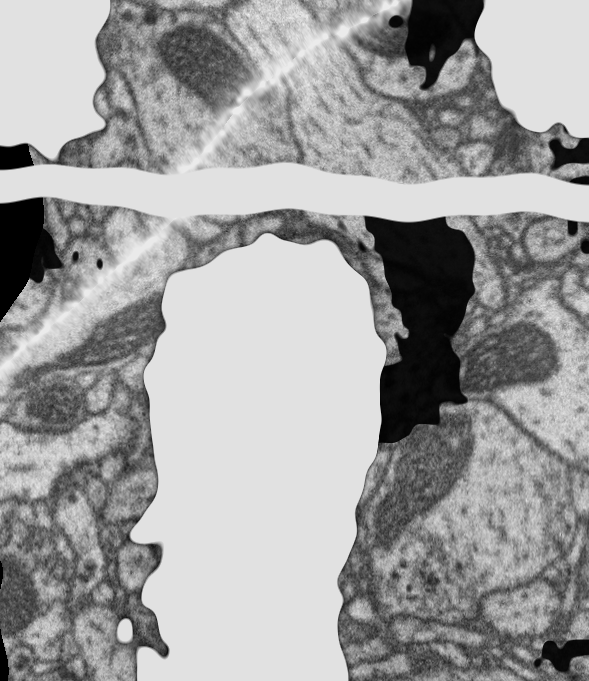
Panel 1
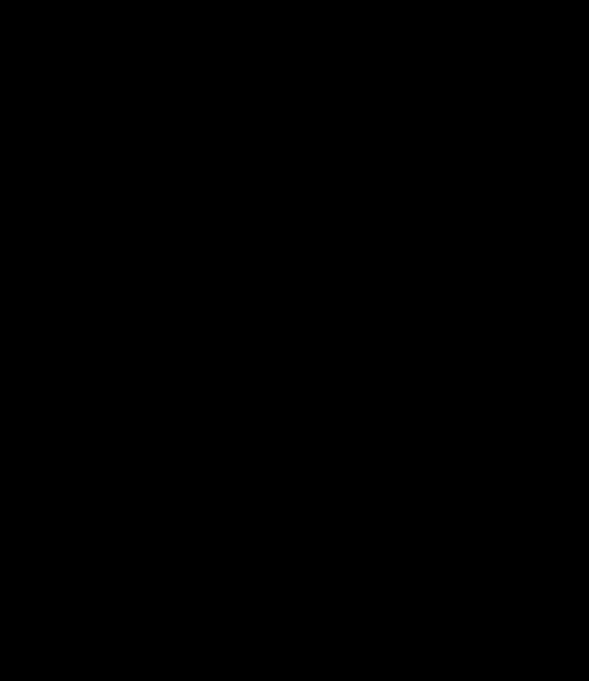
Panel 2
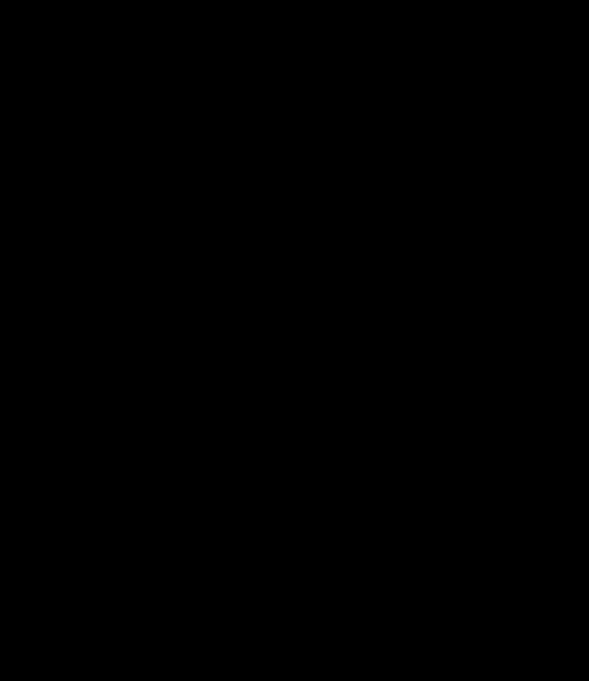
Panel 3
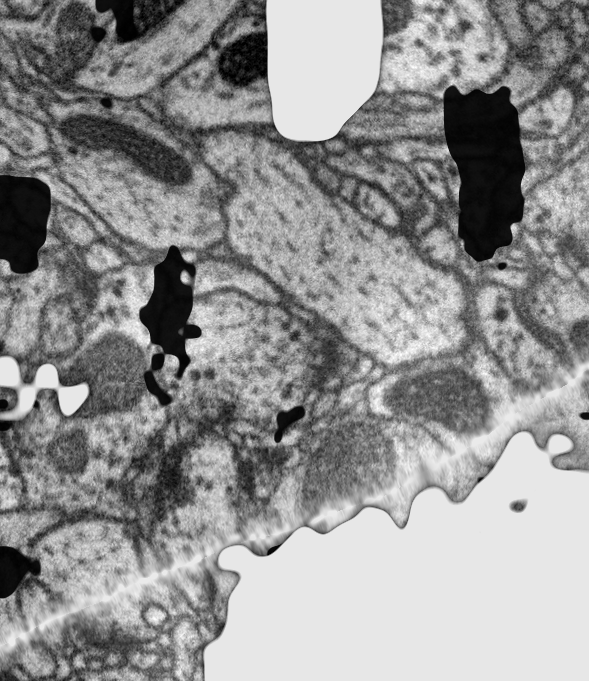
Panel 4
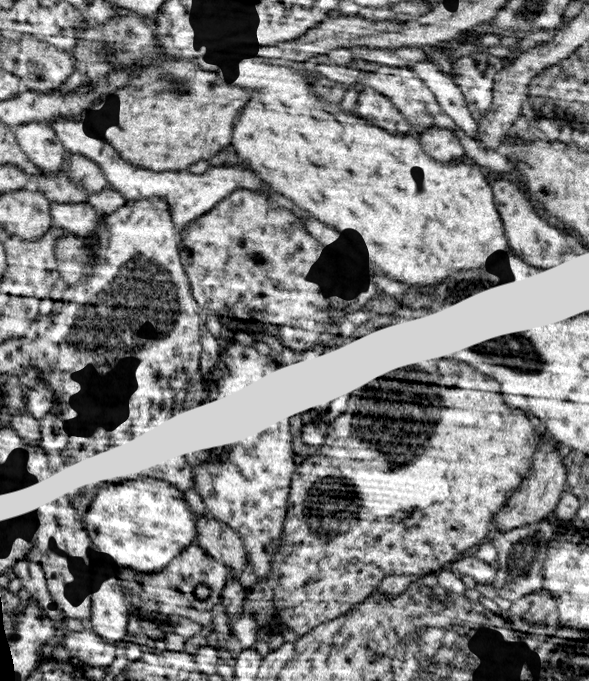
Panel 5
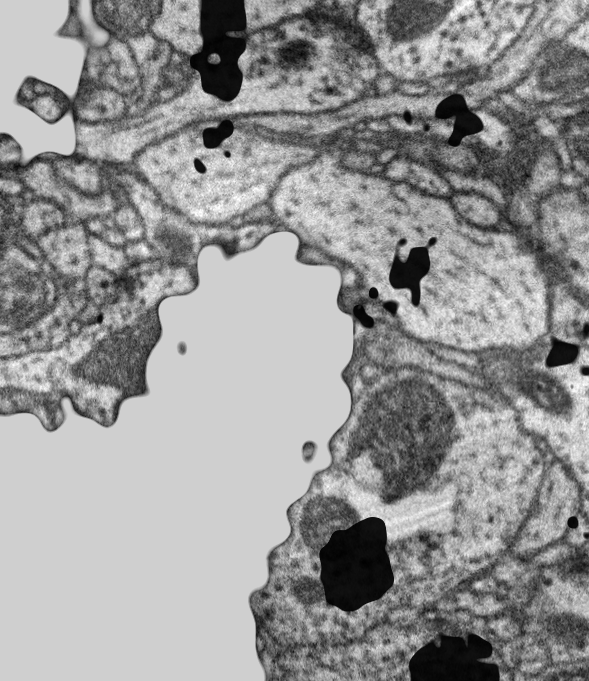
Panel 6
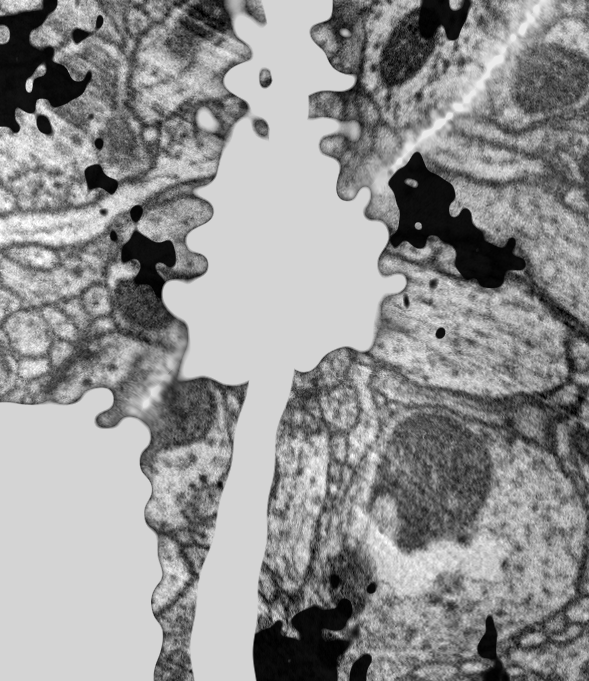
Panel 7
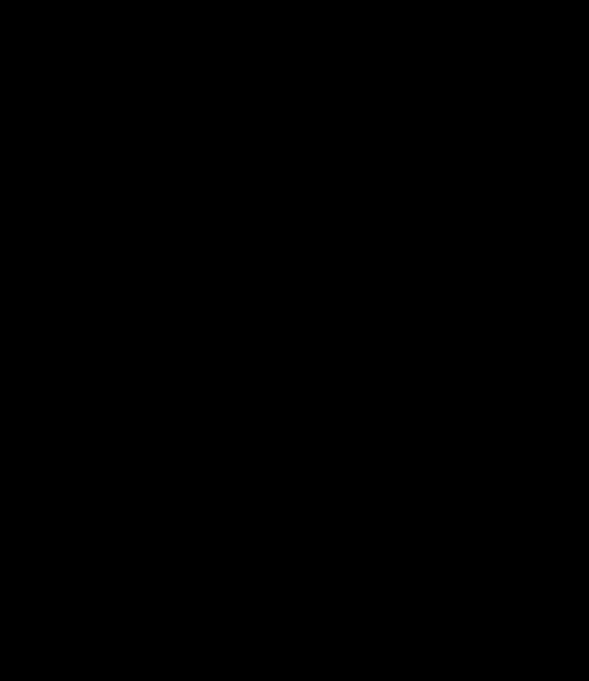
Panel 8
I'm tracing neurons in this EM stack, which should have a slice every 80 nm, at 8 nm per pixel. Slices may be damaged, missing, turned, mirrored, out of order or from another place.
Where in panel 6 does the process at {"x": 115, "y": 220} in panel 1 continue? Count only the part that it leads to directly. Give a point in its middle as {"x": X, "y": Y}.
{"x": 85, "y": 176}

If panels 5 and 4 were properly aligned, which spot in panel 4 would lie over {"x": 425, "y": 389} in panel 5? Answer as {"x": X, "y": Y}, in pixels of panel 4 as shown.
{"x": 382, "y": 448}

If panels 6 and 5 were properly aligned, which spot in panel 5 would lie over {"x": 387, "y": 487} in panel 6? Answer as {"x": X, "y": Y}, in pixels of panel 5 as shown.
{"x": 384, "y": 462}

